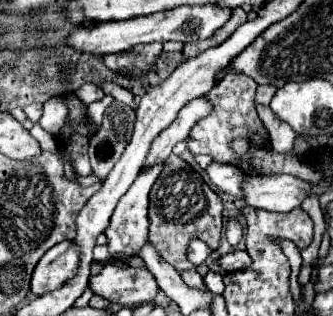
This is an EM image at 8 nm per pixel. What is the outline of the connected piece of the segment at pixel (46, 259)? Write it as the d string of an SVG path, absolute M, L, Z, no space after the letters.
M73 241L57 243L51 251L47 251L31 277L31 293L43 295L47 291L59 289L67 279L77 273L79 265L79 247Z

